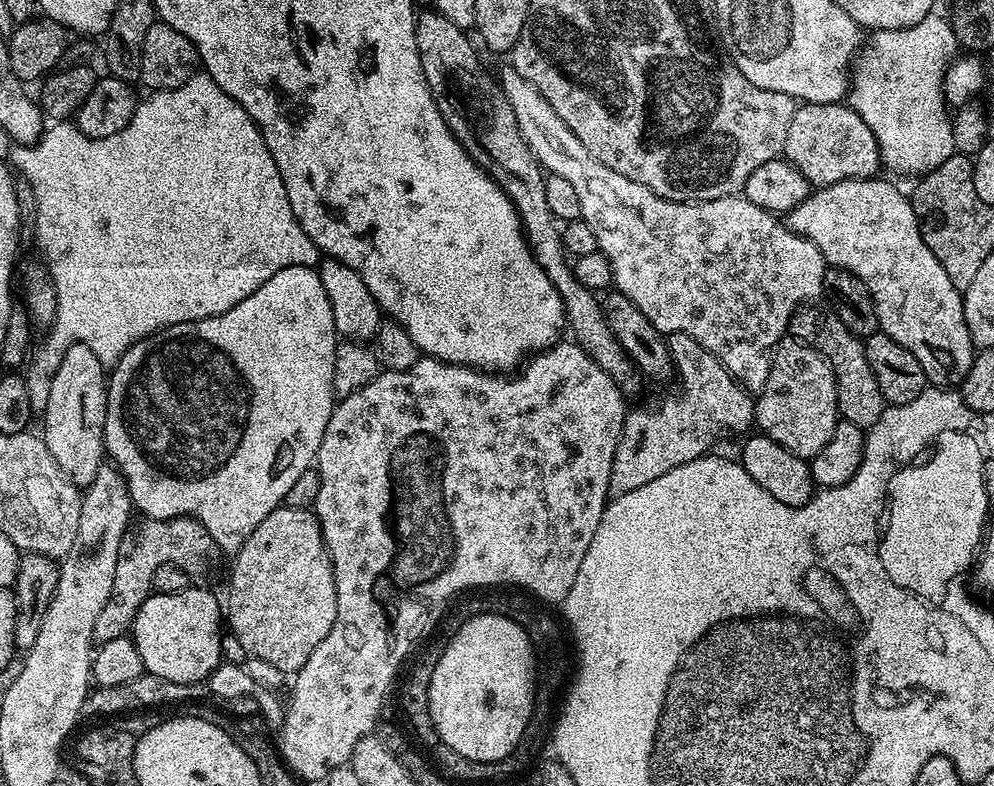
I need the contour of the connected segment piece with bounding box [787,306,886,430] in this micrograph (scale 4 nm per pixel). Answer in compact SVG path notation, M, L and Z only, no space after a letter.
M801 306L790 318L787 335L808 344L815 352L827 360L836 376L836 401L840 404L840 419L854 422L854 426L870 429L874 422L884 413L886 407L882 390L878 390L878 378L874 378L874 370L870 370L870 362L866 362L864 340L856 336L827 307Z

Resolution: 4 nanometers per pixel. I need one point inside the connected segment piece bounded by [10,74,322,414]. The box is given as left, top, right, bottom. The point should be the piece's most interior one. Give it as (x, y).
(176, 218)

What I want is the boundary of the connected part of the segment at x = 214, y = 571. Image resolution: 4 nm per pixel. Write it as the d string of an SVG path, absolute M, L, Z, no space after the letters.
M175 516L169 520L137 519L129 527L128 531L124 533L124 537L120 543L112 598L106 606L102 606L102 614L98 614L98 622L94 622L93 641L97 645L105 644L106 642L110 642L110 638L118 638L125 635L131 629L132 619L136 616L136 611L140 609L144 599L152 592L154 570L158 570L158 566L173 564L184 571L189 581L212 582L208 580L214 579L219 574L220 559L222 559L222 553L220 547L214 542L214 538L210 538L208 531L190 516Z

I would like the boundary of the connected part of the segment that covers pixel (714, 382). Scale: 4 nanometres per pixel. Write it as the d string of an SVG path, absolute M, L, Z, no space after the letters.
M673 332L667 341L672 351L674 376L681 384L676 392L662 397L657 404L649 408L633 407L624 417L622 434L610 466L609 497L630 494L630 490L638 490L638 486L646 486L646 482L670 474L674 466L709 455L723 432L747 433L747 428L753 427L756 415L753 393L724 369L719 358L690 338L690 334Z

